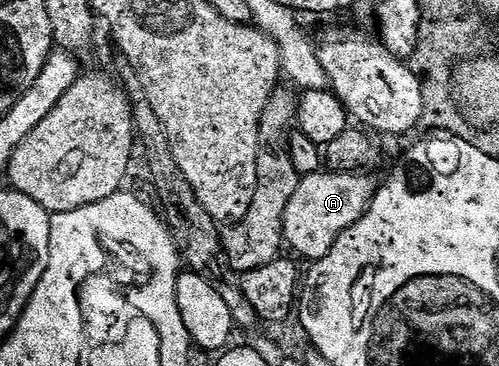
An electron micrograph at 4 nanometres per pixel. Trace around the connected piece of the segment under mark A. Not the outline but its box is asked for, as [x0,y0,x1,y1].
[284,170,378,262]

